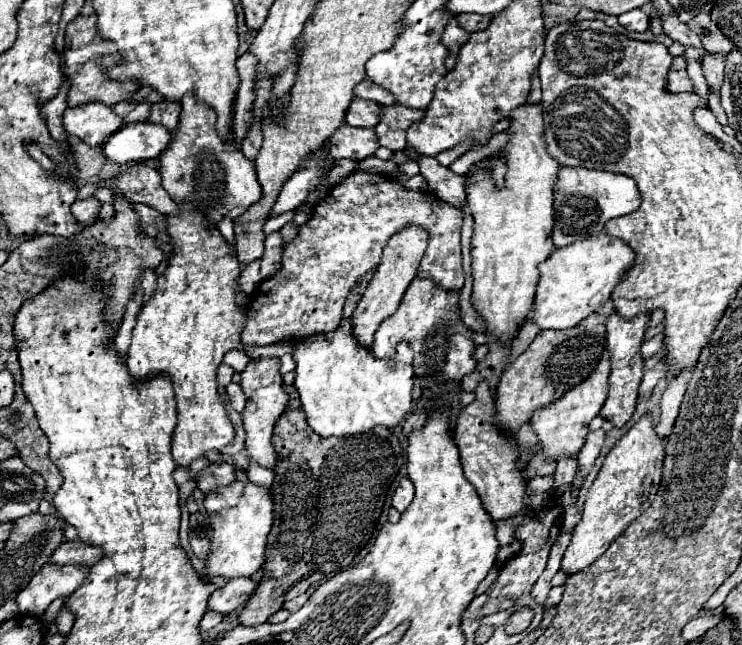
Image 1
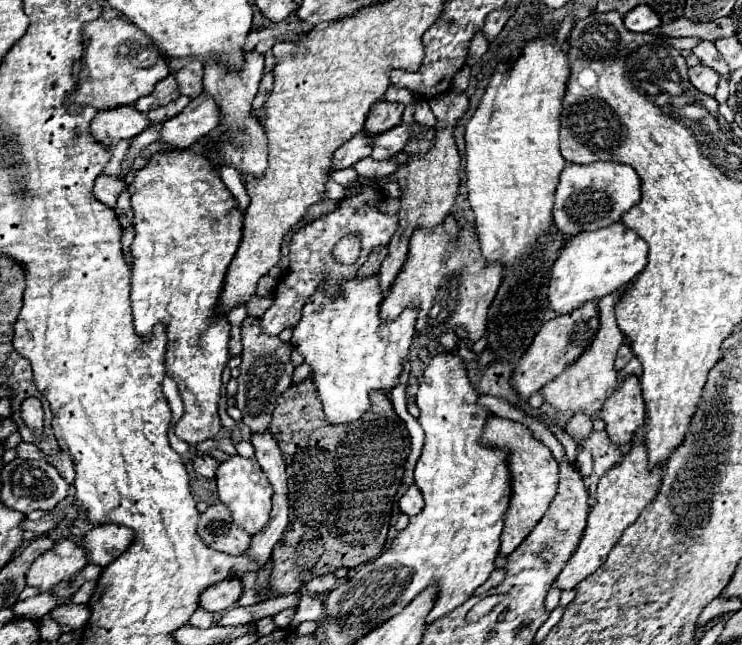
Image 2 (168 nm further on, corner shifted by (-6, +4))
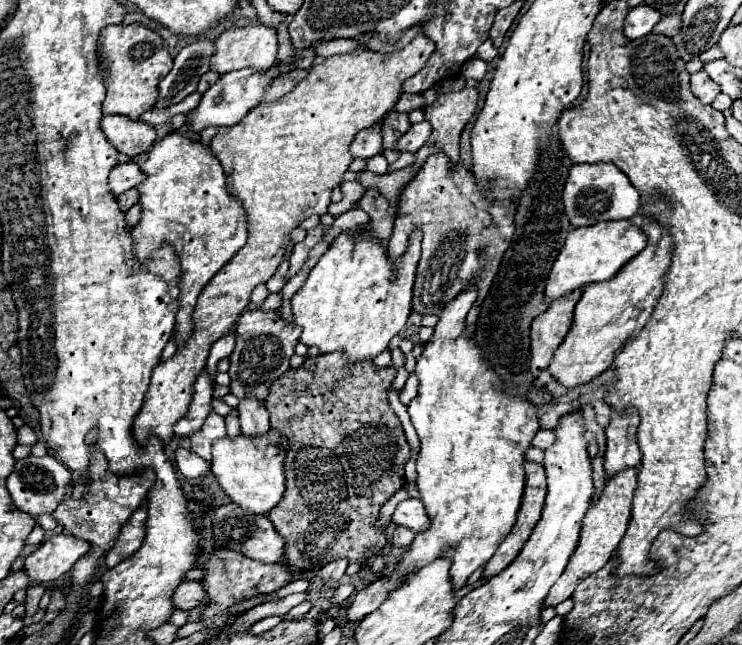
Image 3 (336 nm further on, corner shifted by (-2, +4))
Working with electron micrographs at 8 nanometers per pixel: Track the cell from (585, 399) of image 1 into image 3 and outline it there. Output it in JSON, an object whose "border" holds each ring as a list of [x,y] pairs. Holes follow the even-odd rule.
{"border":[[[642,216],[642,230],[648,236],[646,248],[634,256],[634,260],[630,260],[614,280],[608,280],[606,284],[590,284],[576,304],[570,332],[556,348],[548,368],[550,374],[566,388],[584,384],[606,372],[612,366],[614,356],[622,350],[622,344],[630,342],[630,336],[636,336],[646,326],[646,320],[664,290],[664,278],[674,250],[672,236],[654,220],[654,216]]]}

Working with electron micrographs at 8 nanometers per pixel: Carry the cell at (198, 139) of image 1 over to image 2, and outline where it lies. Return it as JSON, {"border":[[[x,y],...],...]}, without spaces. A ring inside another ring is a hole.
{"border":[[[254,50],[244,54],[242,72],[228,72],[226,68],[216,66],[214,60],[206,62],[206,66],[204,66],[204,80],[202,80],[204,94],[208,94],[216,100],[218,110],[220,110],[220,126],[218,126],[218,132],[214,132],[212,136],[206,138],[208,144],[204,146],[202,154],[206,158],[210,158],[216,172],[222,166],[232,166],[240,174],[250,174],[250,176],[260,178],[268,166],[266,134],[264,134],[264,128],[260,126],[258,118],[252,112],[252,100],[254,100],[254,96],[258,92],[258,84],[264,76],[262,68],[264,68],[264,56]]]}

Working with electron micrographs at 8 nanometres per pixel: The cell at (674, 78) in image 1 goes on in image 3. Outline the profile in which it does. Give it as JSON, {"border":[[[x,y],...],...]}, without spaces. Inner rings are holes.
{"border":[[[704,70],[692,74],[690,86],[692,86],[694,96],[698,96],[698,100],[702,100],[702,104],[712,104],[714,98],[720,94],[720,86],[714,80],[710,80],[710,76]]]}

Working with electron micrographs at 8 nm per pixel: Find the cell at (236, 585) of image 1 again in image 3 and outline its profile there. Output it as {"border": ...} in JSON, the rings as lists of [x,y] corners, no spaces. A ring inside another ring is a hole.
{"border":[[[182,582],[172,594],[172,604],[180,610],[190,612],[190,610],[202,606],[204,598],[206,598],[206,592],[200,582]]]}

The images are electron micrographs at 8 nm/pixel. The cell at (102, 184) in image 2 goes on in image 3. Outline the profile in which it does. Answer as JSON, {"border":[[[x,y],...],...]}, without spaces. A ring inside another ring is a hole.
{"border":[[[134,160],[118,164],[110,172],[110,190],[114,192],[114,196],[120,196],[122,192],[136,188],[144,178],[146,178],[146,174],[138,168],[138,164]]]}

